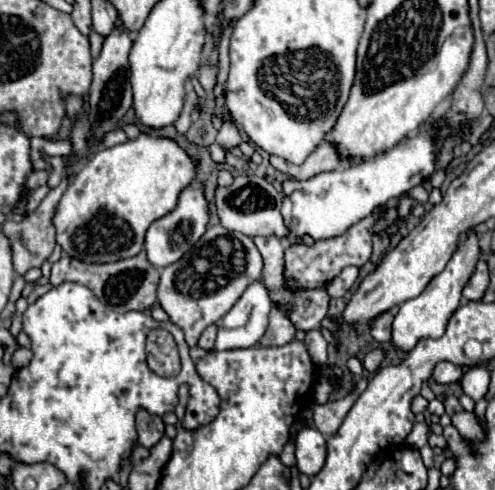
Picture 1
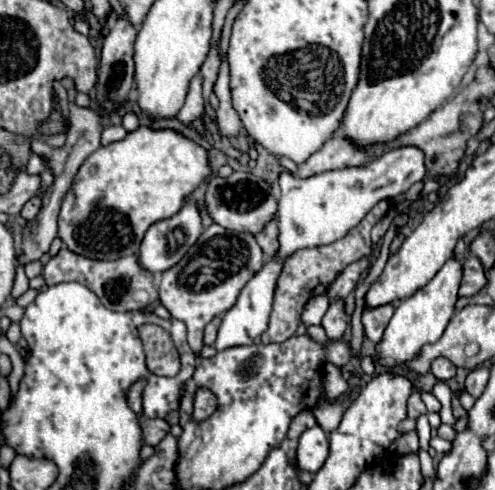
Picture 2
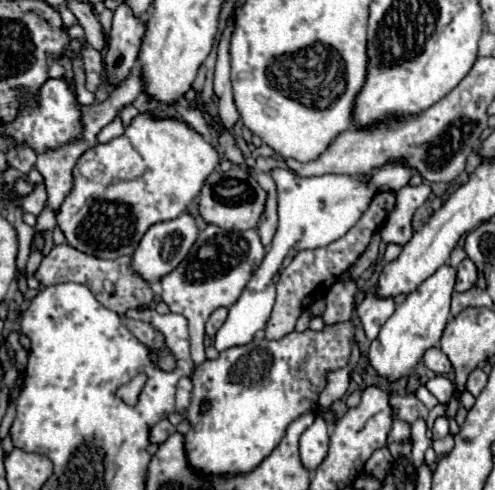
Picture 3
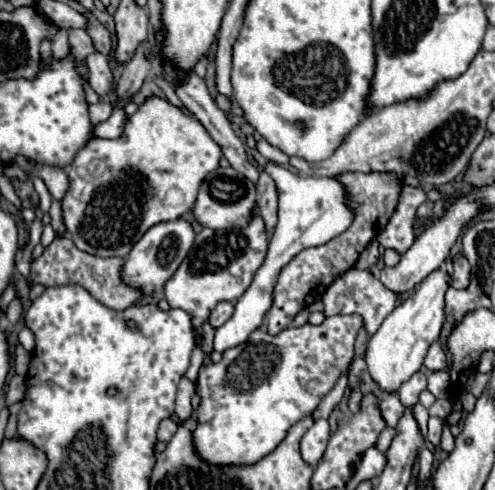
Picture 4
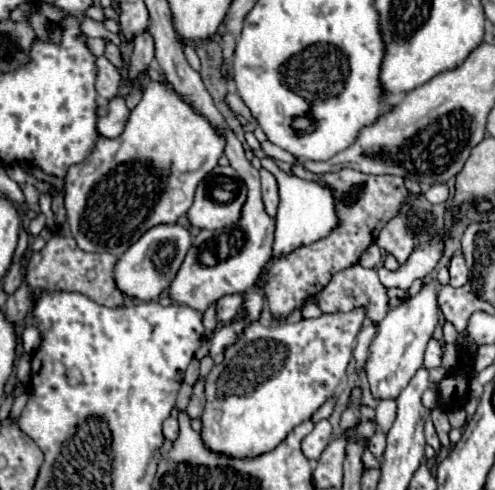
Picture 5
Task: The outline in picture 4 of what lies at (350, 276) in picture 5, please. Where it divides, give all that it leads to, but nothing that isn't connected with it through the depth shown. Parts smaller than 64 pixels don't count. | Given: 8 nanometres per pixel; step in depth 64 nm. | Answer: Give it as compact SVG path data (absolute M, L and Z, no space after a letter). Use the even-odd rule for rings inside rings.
M350 268L334 280L334 284L328 288L328 292L324 292L322 302L324 302L324 316L326 318L336 316L336 314L360 314L368 336L374 336L376 330L380 328L380 324L384 322L384 318L394 310L396 294L388 292L374 274L370 274L366 270Z

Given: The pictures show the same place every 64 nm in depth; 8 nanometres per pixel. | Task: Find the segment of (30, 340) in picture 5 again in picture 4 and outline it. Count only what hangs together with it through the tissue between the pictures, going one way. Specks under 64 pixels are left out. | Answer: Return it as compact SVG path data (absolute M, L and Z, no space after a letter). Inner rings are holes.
M27 327L23 328L18 334L18 341L28 352L34 350L35 338L32 331Z

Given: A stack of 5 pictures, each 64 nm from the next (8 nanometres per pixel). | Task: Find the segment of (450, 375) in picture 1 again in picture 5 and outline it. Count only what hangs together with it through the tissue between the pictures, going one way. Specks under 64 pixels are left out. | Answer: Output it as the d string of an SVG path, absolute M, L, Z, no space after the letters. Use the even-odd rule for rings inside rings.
M432 338L432 340L428 342L428 348L426 348L424 368L432 370L432 368L438 368L438 366L442 366L442 348L440 348L440 342Z

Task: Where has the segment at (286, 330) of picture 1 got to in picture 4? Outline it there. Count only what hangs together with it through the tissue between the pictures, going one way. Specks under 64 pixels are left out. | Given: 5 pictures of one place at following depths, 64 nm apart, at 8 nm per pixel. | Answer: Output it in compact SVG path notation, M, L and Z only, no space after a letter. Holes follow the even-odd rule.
M348 172L338 178L348 188L348 200L364 200L364 206L356 208L356 218L342 236L330 240L328 244L302 250L298 256L292 258L292 262L288 266L284 266L280 270L280 276L278 276L278 282L274 288L274 304L266 316L268 318L266 330L272 336L282 332L284 328L288 328L298 312L302 312L308 304L312 304L316 300L316 296L320 296L320 292L326 292L326 288L334 282L336 274L350 270L356 264L360 252L368 246L368 242L376 236L376 232L386 226L388 218L394 214L394 208L398 204L398 196L400 196L400 188L402 188L402 182L398 180L398 176L378 174L378 172L370 172L370 174Z

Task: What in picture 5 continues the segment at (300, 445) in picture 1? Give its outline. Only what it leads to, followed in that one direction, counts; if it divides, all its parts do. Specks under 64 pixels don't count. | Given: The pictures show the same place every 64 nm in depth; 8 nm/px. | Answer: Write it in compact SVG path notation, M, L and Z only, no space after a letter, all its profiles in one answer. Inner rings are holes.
M320 420L314 430L302 440L302 452L308 460L318 460L322 450L328 446L328 440L332 436L332 426L328 420Z

